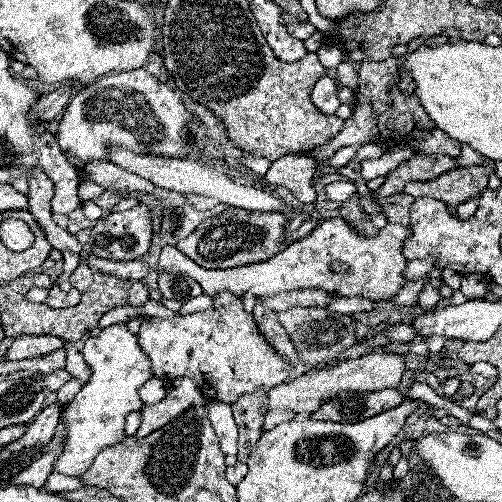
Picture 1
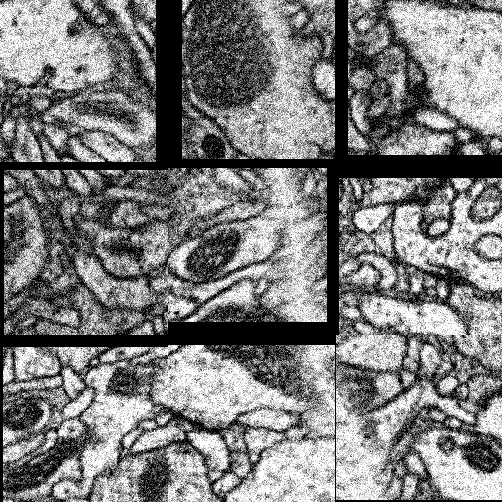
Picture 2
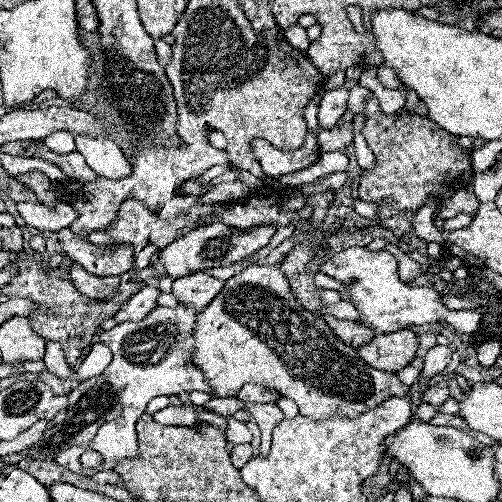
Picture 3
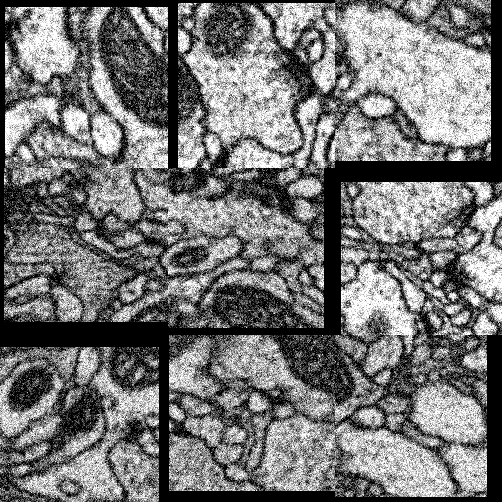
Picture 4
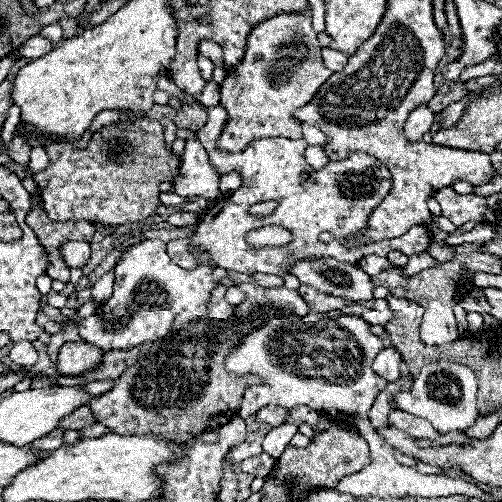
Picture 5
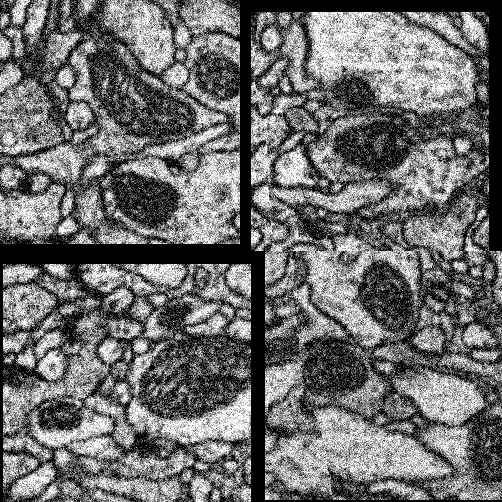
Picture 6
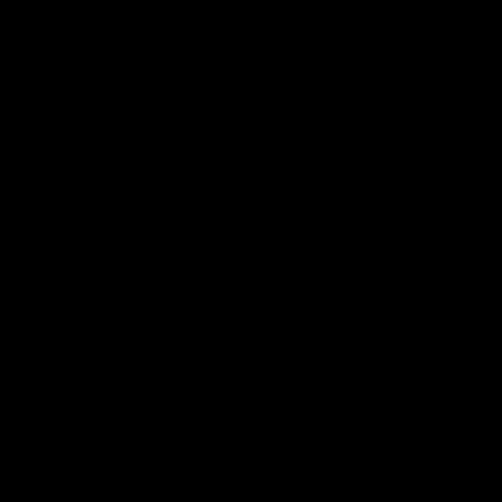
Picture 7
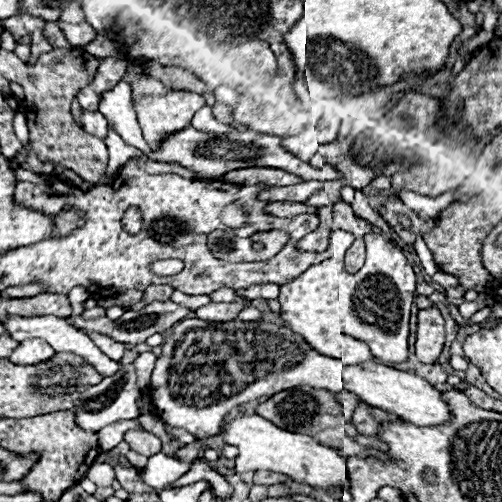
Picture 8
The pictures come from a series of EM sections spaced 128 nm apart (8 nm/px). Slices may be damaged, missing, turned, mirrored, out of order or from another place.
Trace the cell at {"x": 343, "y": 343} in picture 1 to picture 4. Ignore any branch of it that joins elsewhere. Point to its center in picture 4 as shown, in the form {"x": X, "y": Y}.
{"x": 358, "y": 349}

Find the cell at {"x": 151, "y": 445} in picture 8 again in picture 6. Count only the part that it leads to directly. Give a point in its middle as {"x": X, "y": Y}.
{"x": 102, "y": 448}

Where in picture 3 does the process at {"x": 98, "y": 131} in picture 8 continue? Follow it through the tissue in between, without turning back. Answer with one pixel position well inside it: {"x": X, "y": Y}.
{"x": 104, "y": 156}

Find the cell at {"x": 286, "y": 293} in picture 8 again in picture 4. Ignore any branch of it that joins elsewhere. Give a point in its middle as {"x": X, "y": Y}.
{"x": 377, "y": 321}

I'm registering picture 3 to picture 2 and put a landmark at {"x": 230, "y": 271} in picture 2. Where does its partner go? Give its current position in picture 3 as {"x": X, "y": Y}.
{"x": 245, "y": 256}

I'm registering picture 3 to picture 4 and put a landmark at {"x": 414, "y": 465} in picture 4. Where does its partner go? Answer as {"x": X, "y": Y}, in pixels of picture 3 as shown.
{"x": 442, "y": 460}

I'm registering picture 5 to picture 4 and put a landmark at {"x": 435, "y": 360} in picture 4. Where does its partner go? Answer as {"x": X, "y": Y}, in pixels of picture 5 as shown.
{"x": 24, "y": 369}

